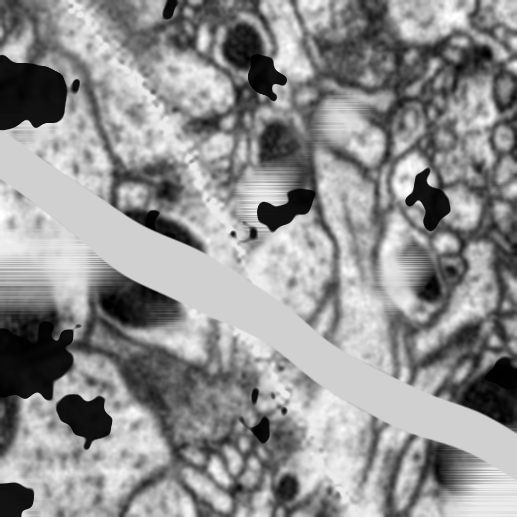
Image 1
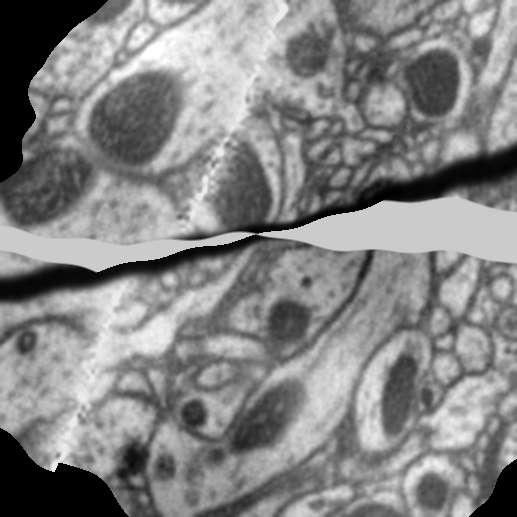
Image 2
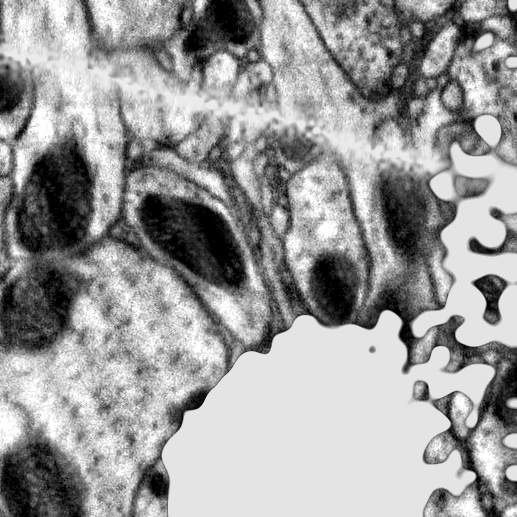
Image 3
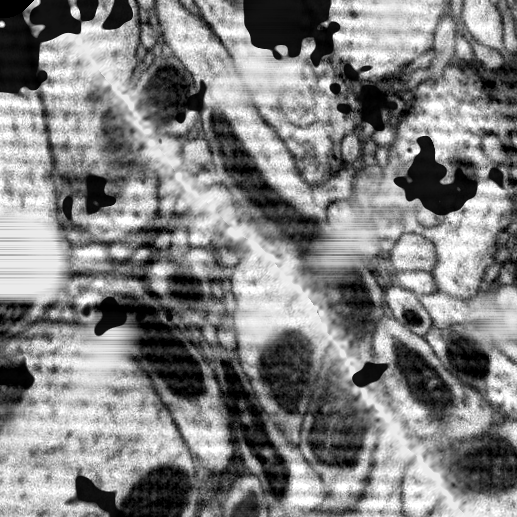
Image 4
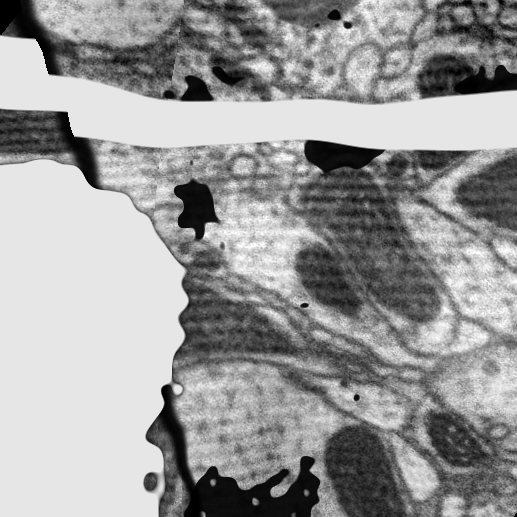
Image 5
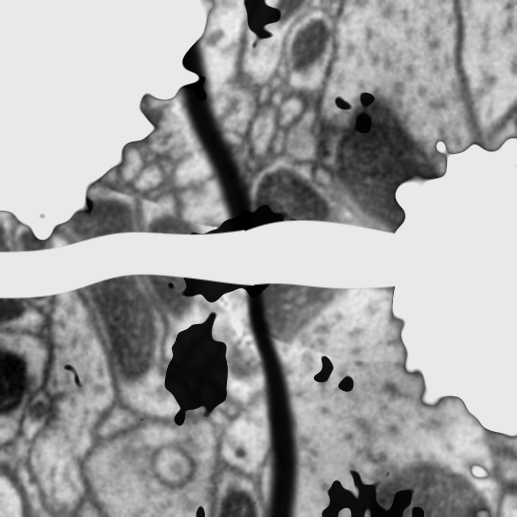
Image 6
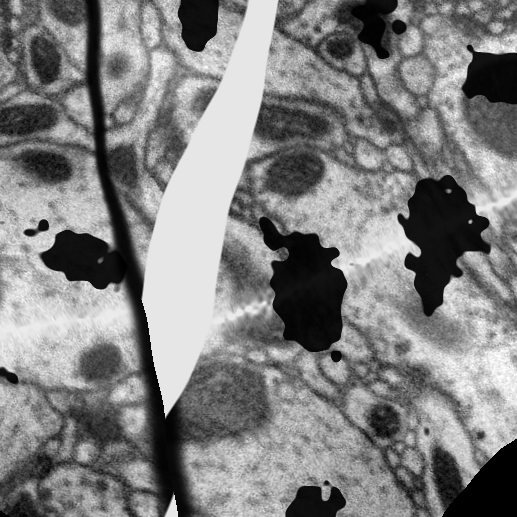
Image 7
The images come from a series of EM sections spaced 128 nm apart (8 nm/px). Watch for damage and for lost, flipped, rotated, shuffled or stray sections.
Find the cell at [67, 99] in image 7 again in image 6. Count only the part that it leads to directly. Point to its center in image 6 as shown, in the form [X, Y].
[249, 439]

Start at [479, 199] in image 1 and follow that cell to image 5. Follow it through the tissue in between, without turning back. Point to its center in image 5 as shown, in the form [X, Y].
[364, 67]

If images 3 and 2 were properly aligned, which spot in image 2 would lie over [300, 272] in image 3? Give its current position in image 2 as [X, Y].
[276, 290]

